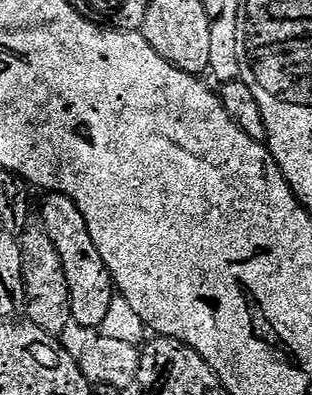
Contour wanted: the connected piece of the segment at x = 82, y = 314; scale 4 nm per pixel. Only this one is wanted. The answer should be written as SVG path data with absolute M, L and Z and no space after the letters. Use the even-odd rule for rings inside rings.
M58 193L48 194L46 198L41 225L53 241L69 281L72 320L83 327L99 327L110 317L111 302L117 299L109 269L105 261L101 261L97 245L93 245L93 237L89 237L89 225L85 225L85 217L81 217L81 209L77 209L75 202L68 195Z

